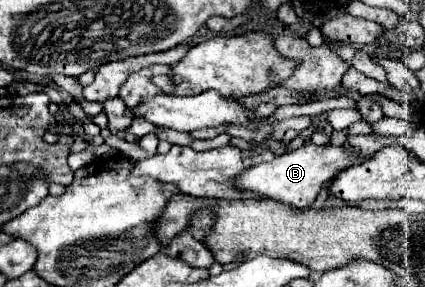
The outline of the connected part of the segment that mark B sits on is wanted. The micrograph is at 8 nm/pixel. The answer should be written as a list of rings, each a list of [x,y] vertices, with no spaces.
[[[306,143],[306,145],[298,147],[296,151],[278,155],[270,163],[260,163],[260,165],[244,169],[240,175],[236,175],[232,179],[232,185],[238,191],[252,191],[252,193],[260,195],[262,199],[272,199],[272,201],[278,201],[278,203],[284,203],[284,205],[290,205],[296,209],[304,209],[304,207],[308,209],[314,203],[322,183],[332,179],[338,169],[346,169],[356,163],[360,163],[360,159],[356,159],[344,147],[332,147],[332,145],[318,147],[318,145]]]

